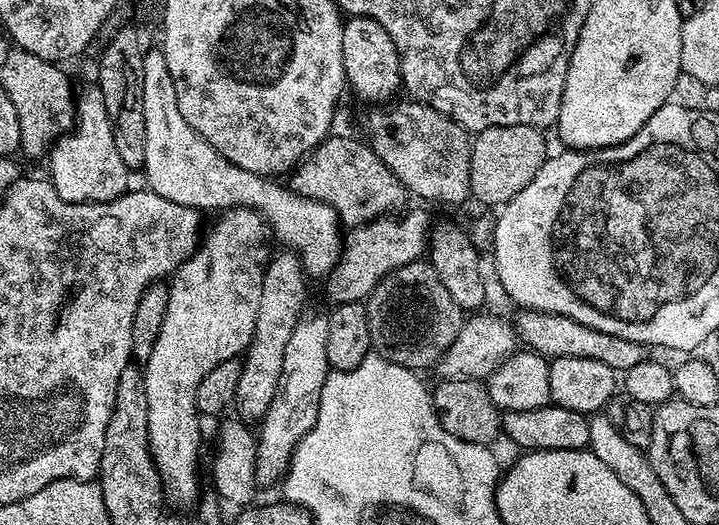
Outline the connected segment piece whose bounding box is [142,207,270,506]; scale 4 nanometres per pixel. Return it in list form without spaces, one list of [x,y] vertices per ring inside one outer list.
[[[235,207],[221,211],[213,222],[212,229],[203,233],[202,239],[193,252],[191,258],[182,262],[175,272],[171,273],[168,284],[168,301],[166,302],[166,316],[162,318],[162,330],[158,330],[158,342],[154,342],[154,351],[150,353],[150,358],[143,361],[142,371],[144,373],[144,385],[146,386],[146,406],[148,407],[148,449],[152,451],[152,461],[156,464],[156,469],[160,475],[160,481],[164,484],[164,494],[169,505],[197,503],[200,492],[200,423],[202,417],[196,410],[196,391],[198,382],[227,360],[237,359],[241,354],[247,353],[252,335],[254,334],[254,322],[258,322],[258,298],[262,298],[262,278],[264,268],[268,265],[270,251],[268,252],[268,240],[270,241],[270,229],[265,223],[264,217],[254,209]]]

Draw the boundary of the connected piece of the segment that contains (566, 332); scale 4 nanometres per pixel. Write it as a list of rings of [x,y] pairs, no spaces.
[[[520,310],[517,313],[514,327],[519,341],[525,349],[537,352],[549,361],[558,358],[594,358],[598,362],[606,362],[606,366],[618,374],[623,374],[630,370],[630,366],[638,366],[638,362],[646,359],[645,345],[618,338],[618,334],[602,334],[602,330],[582,326],[582,322],[574,322],[574,318],[569,316],[535,310]]]

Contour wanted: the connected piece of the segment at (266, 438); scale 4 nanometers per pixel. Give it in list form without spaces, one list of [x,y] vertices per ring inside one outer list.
[[[306,314],[295,324],[294,332],[290,334],[276,392],[260,422],[262,428],[258,430],[255,470],[257,483],[261,487],[268,486],[275,481],[277,483],[283,477],[288,470],[297,443],[317,421],[322,387],[325,386],[325,380],[330,371],[326,358],[328,333],[327,315]]]

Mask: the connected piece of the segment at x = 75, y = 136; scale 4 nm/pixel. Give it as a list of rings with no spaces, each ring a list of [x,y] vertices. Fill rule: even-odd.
[[[91,86],[84,93],[79,93],[76,100],[76,122],[71,132],[60,137],[47,153],[48,172],[54,190],[66,202],[71,204],[101,204],[116,200],[129,191],[128,176],[130,169],[122,162],[118,154],[118,146],[114,146],[114,130],[110,122],[110,114],[106,110],[106,101],[102,98],[102,90]]]

